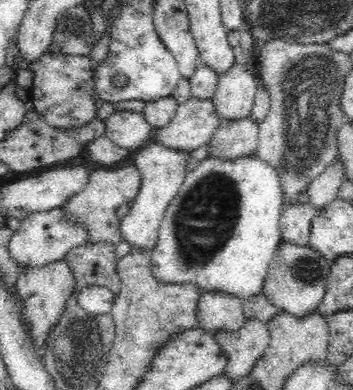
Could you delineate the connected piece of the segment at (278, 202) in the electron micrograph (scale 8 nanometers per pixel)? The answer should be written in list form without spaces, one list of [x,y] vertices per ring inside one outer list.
[[[256,154],[237,159],[209,155],[188,172],[160,223],[157,243],[151,252],[152,274],[163,283],[194,283],[202,291],[226,291],[245,301],[263,289],[271,260],[280,241],[279,222],[284,203],[277,170]]]

